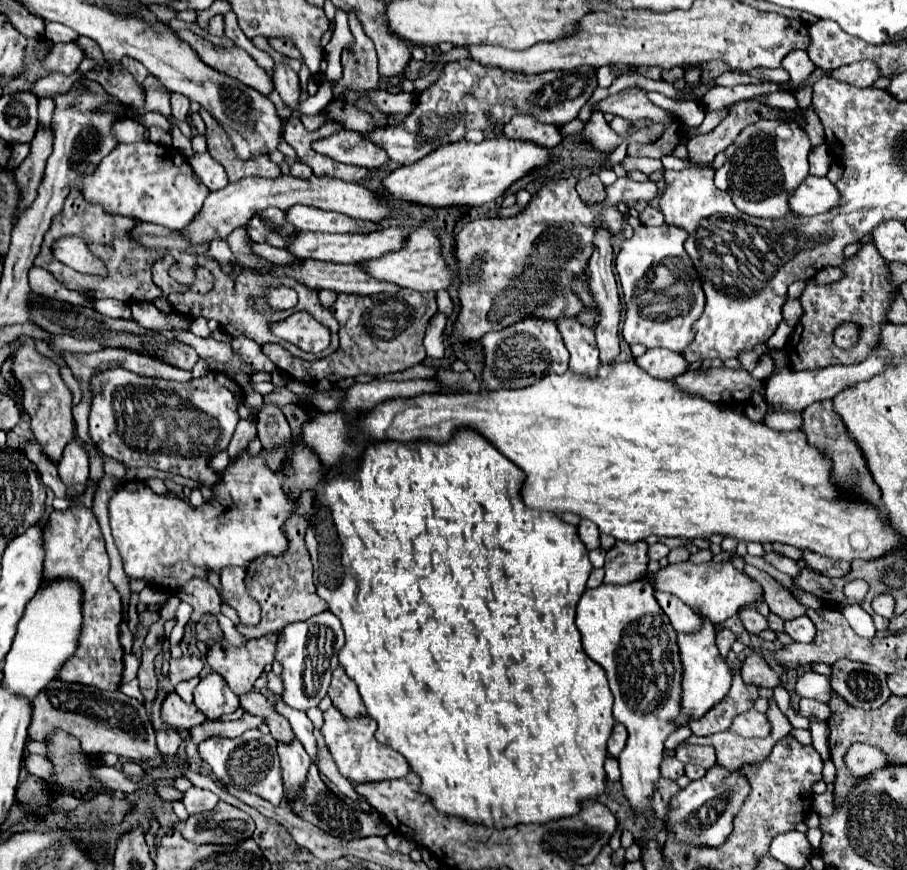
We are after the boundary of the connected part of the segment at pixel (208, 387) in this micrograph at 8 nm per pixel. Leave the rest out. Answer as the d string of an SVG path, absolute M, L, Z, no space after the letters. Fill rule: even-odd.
M112 368L94 376L94 402L90 408L90 438L104 452L104 456L122 462L128 468L152 466L162 472L178 474L184 478L200 480L204 486L218 482L218 474L206 466L214 452L226 450L240 420L238 404L242 402L242 390L222 372L208 372L192 382L174 382L162 378L148 378L128 372L124 368Z

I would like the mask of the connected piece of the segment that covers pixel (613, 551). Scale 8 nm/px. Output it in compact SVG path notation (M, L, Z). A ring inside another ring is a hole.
M616 542L606 554L606 576L604 582L608 584L628 584L638 580L646 572L648 564L648 544L620 544Z

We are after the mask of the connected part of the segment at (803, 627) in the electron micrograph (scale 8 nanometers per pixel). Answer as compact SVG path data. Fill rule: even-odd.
M798 616L794 620L786 620L786 632L796 642L812 642L816 638L816 626L808 616Z

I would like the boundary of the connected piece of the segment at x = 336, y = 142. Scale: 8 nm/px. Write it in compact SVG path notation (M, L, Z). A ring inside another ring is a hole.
M342 130L342 132L332 134L330 138L314 142L312 148L320 154L330 156L336 162L366 166L370 170L390 164L390 158L384 152L384 148L380 148L372 140L368 140L362 132Z

